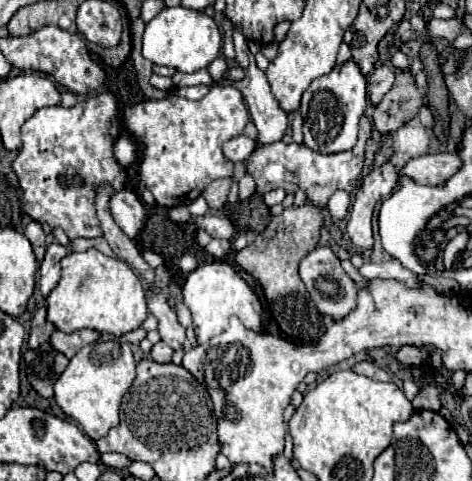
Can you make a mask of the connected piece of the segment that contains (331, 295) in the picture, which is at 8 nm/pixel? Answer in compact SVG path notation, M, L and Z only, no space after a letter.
M329 246L315 248L307 256L303 256L303 260L299 262L299 276L305 282L311 298L317 304L321 314L327 314L335 320L341 320L343 316L347 316L355 308L357 288L355 288L353 280L343 272L339 258L335 256L335 252Z

